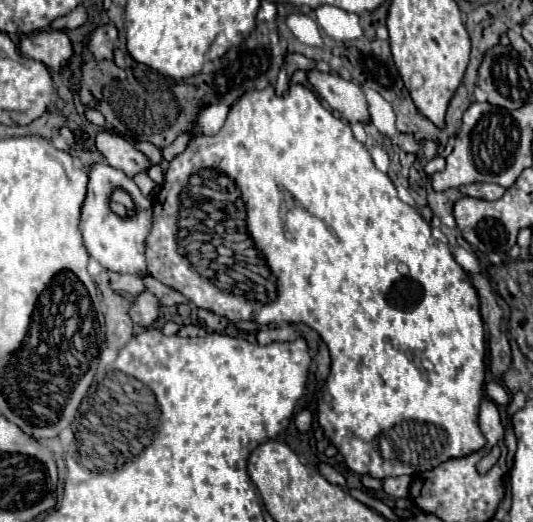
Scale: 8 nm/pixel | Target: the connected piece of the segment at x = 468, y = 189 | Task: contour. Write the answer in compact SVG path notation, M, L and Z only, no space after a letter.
M466 184L460 188L464 196L474 196L482 200L498 200L504 196L504 188L500 184Z

